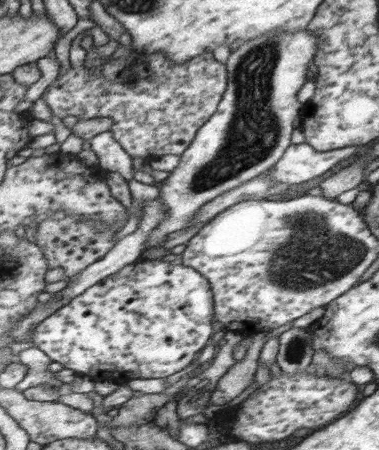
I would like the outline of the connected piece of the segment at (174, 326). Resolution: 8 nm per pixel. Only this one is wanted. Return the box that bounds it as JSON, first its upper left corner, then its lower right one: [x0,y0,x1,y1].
[32,258,215,379]

